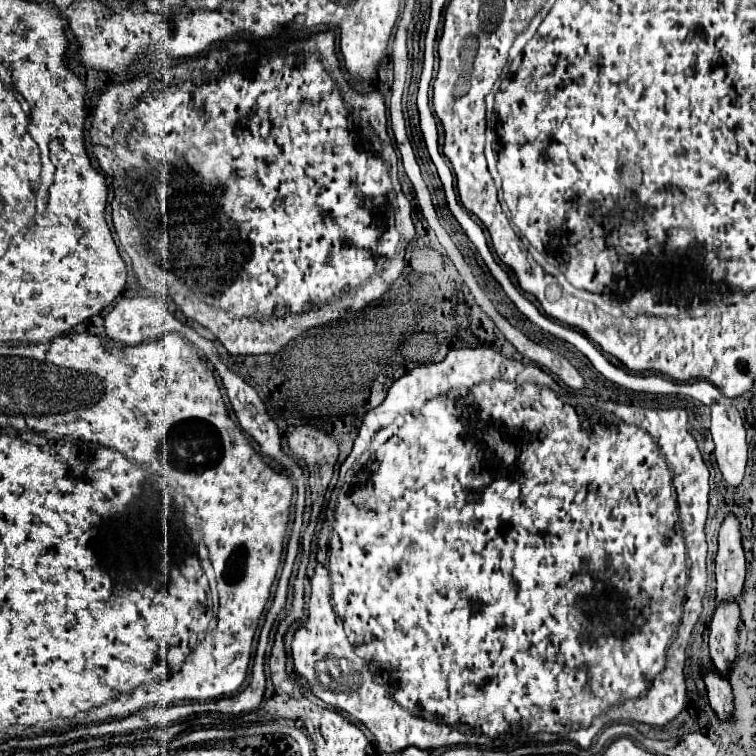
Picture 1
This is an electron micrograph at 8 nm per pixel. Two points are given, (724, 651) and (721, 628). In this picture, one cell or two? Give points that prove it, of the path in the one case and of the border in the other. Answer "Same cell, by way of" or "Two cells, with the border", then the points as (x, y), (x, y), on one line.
Same cell, by way of (728, 641)

